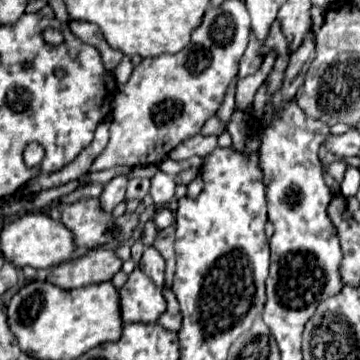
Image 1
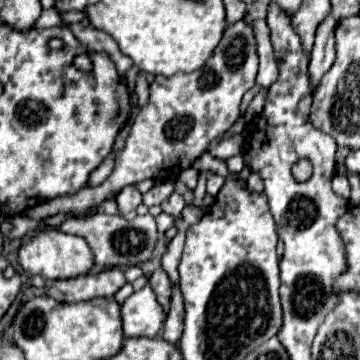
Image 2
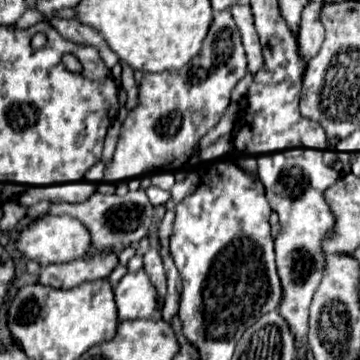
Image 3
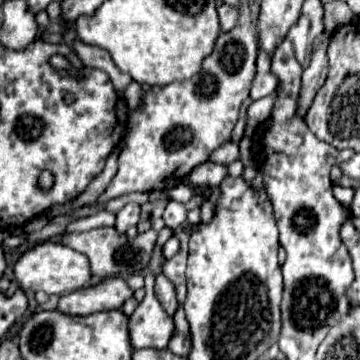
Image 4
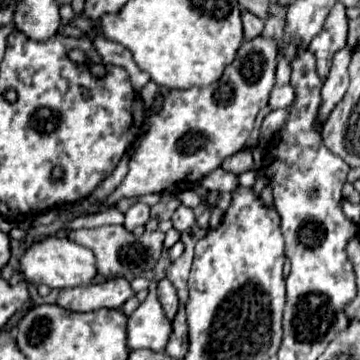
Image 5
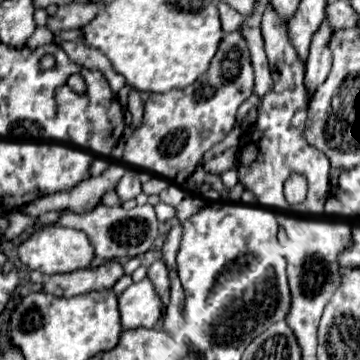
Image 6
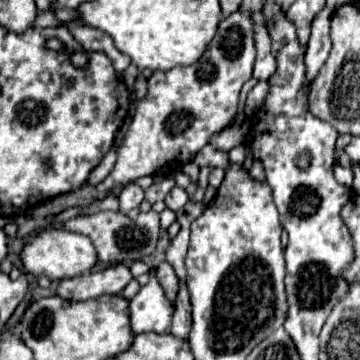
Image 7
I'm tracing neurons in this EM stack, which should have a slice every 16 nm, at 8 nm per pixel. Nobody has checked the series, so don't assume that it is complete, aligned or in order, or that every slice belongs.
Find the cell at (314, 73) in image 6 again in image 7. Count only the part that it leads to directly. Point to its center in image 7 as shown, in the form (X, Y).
(318, 49)

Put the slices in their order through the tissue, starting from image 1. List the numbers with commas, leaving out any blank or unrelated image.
1, 4, 5, 7, 2, 6, 3

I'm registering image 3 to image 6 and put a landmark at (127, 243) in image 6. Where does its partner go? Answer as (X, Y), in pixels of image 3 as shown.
(121, 230)

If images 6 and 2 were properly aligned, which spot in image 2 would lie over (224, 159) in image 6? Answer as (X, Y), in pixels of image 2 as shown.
(229, 147)

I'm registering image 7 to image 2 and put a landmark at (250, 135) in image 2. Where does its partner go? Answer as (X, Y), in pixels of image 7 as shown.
(250, 127)

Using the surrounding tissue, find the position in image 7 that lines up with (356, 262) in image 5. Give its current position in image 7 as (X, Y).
(353, 226)

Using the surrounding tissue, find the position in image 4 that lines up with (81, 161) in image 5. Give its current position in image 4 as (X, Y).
(69, 165)

